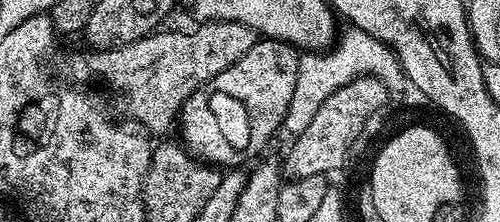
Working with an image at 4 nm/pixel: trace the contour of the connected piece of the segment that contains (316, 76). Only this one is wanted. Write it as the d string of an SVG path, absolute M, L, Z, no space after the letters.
M352 25L340 32L333 47L323 52L306 52L299 57L299 61L295 90L291 95L291 105L285 114L286 120L291 121L288 124L290 134L295 137L311 125L312 118L319 113L323 102L327 101L336 89L365 75L383 80L390 98L395 101L399 99L403 107L427 107L430 104L423 89L407 77L397 54L385 42Z

